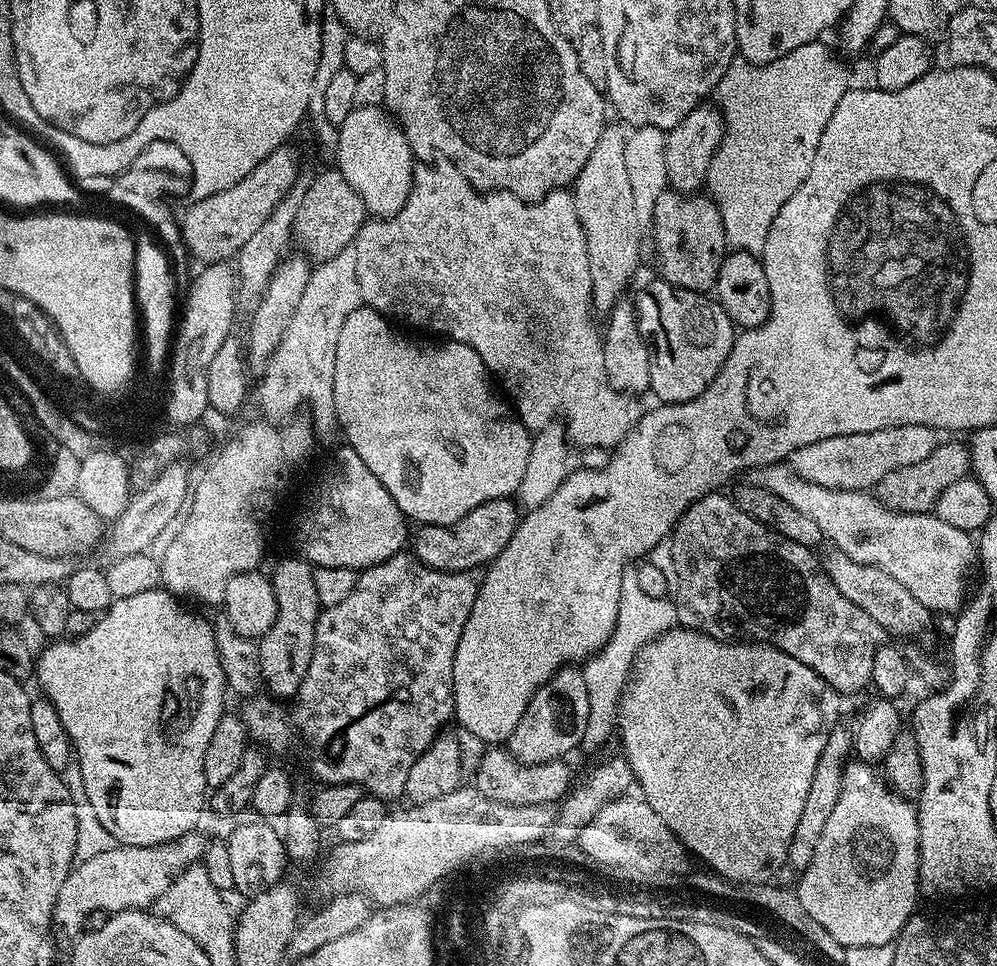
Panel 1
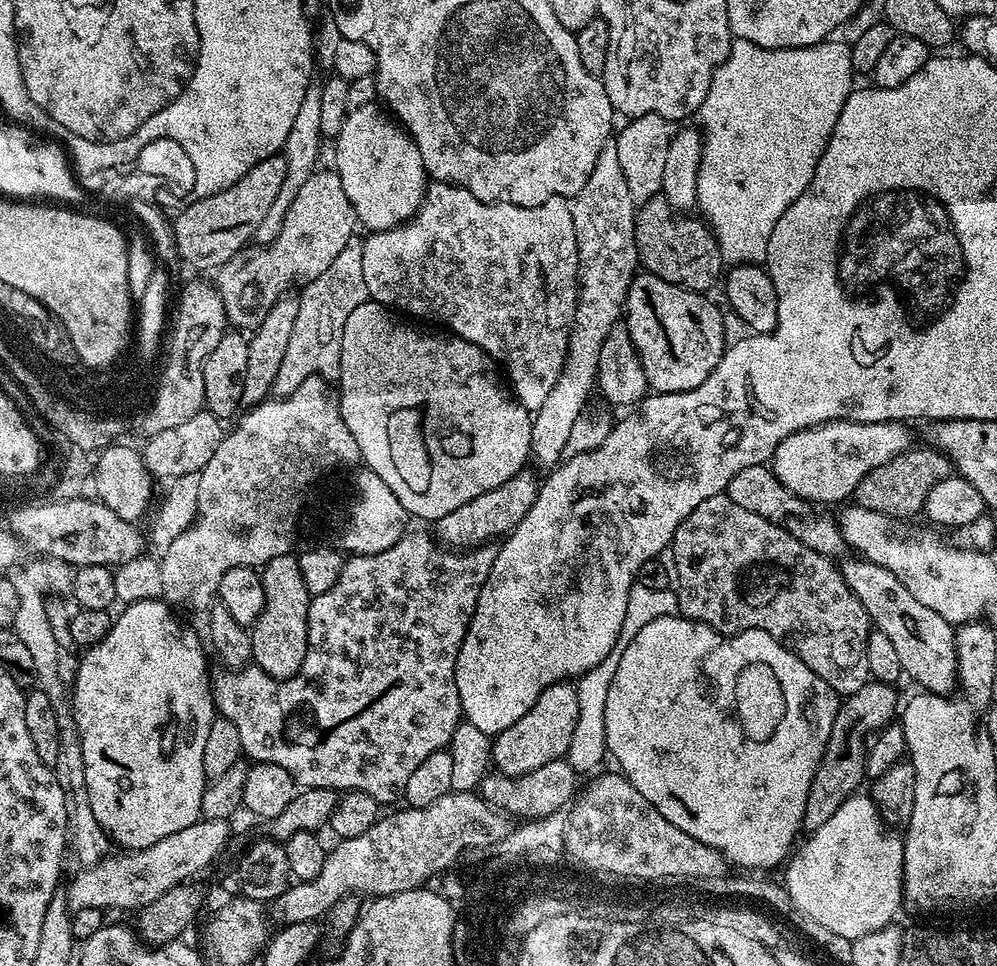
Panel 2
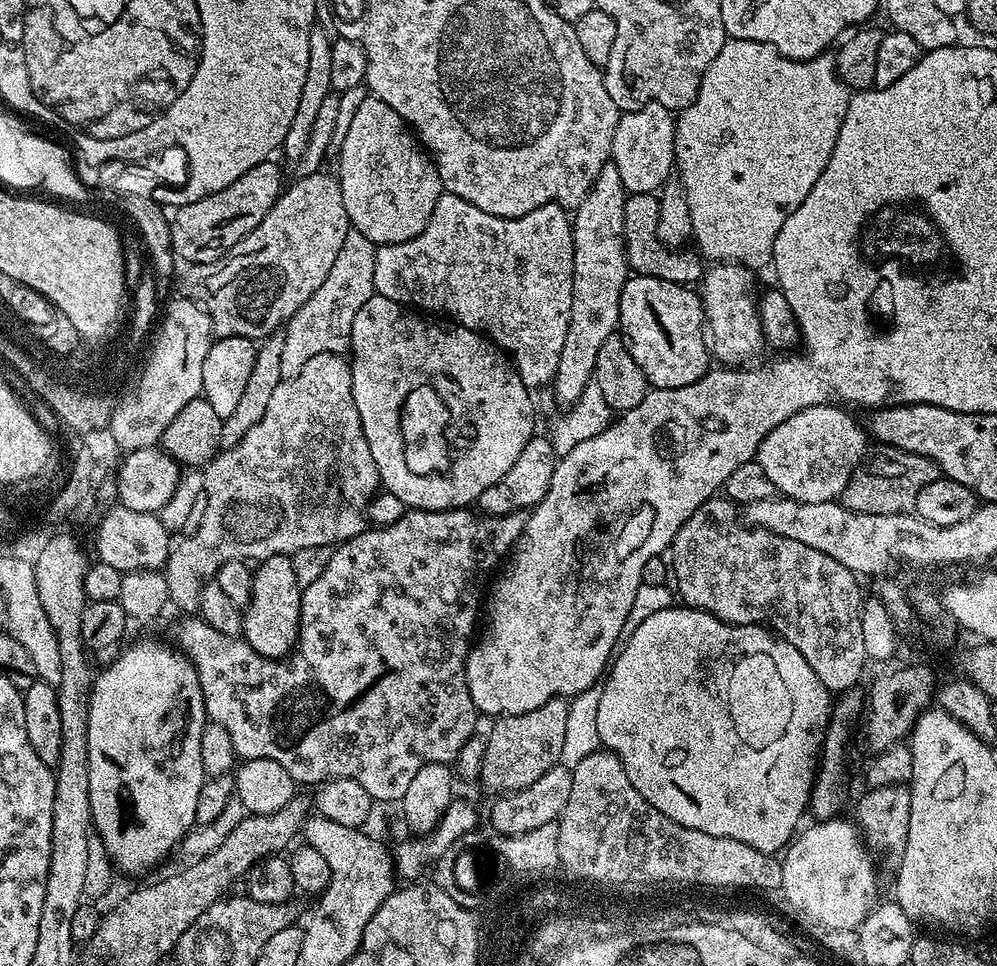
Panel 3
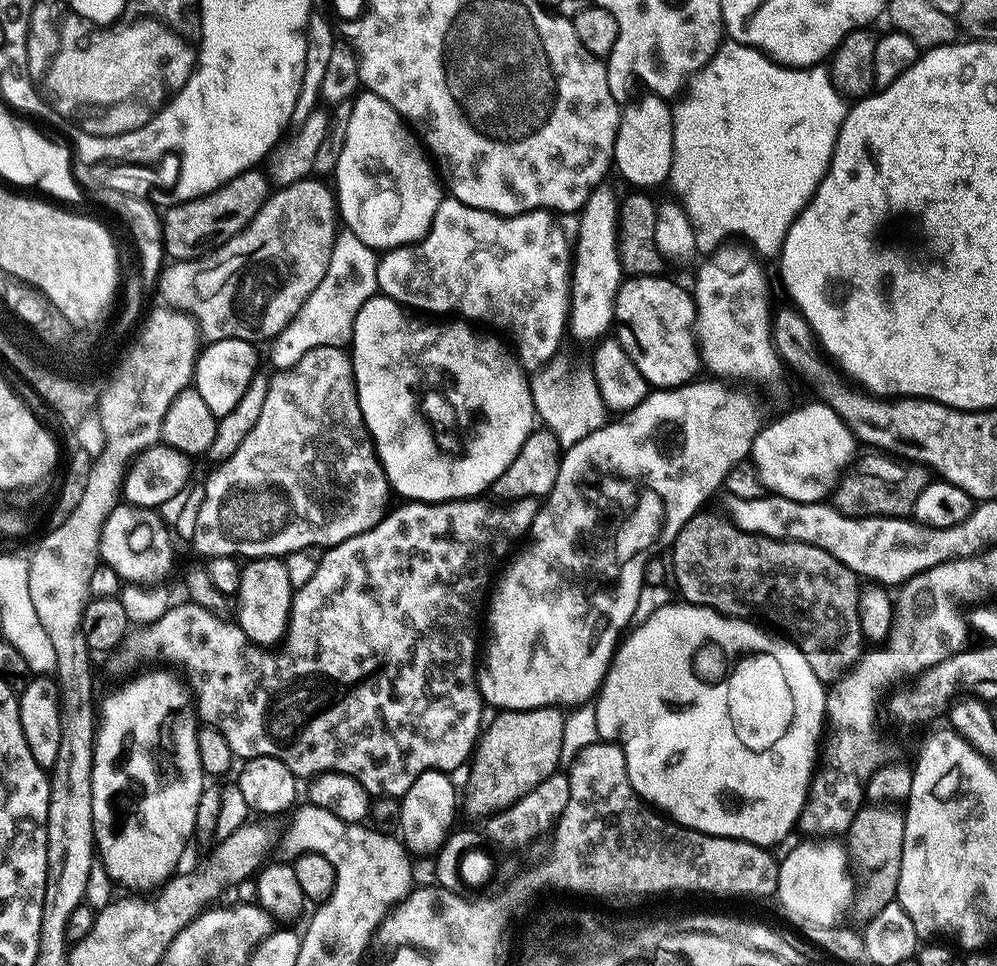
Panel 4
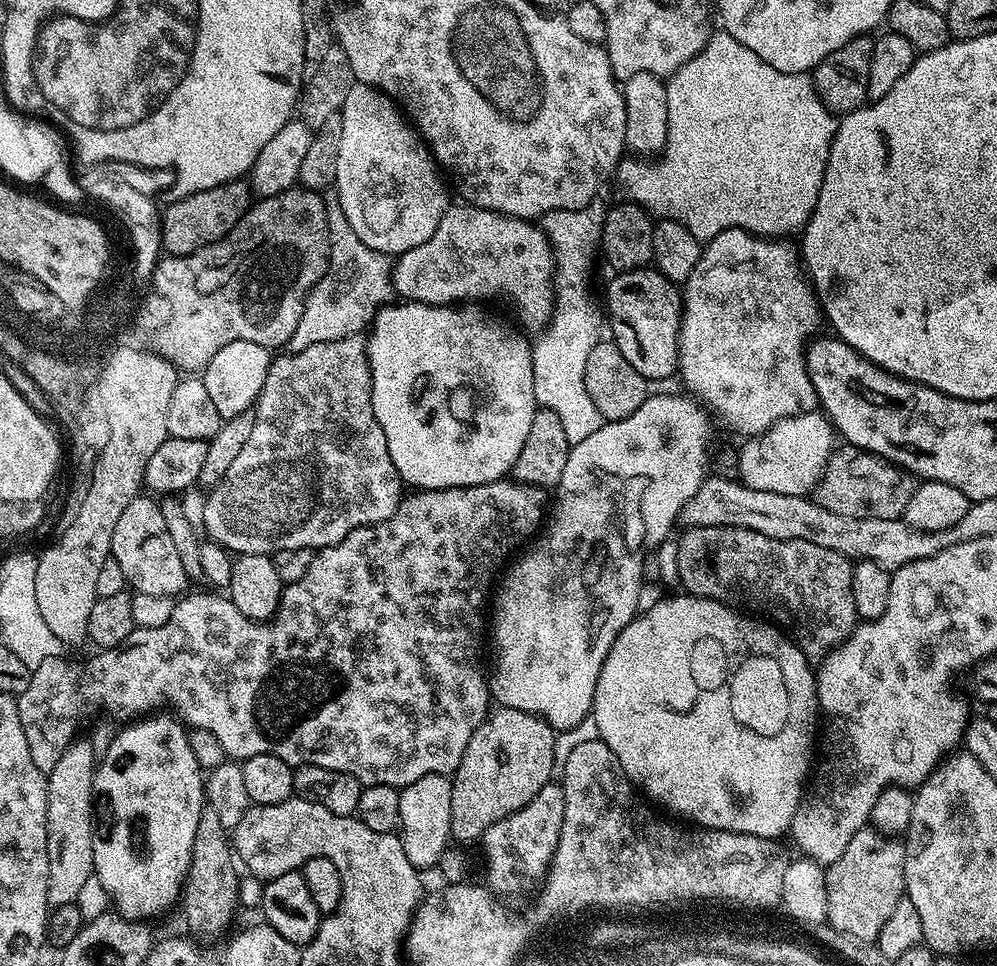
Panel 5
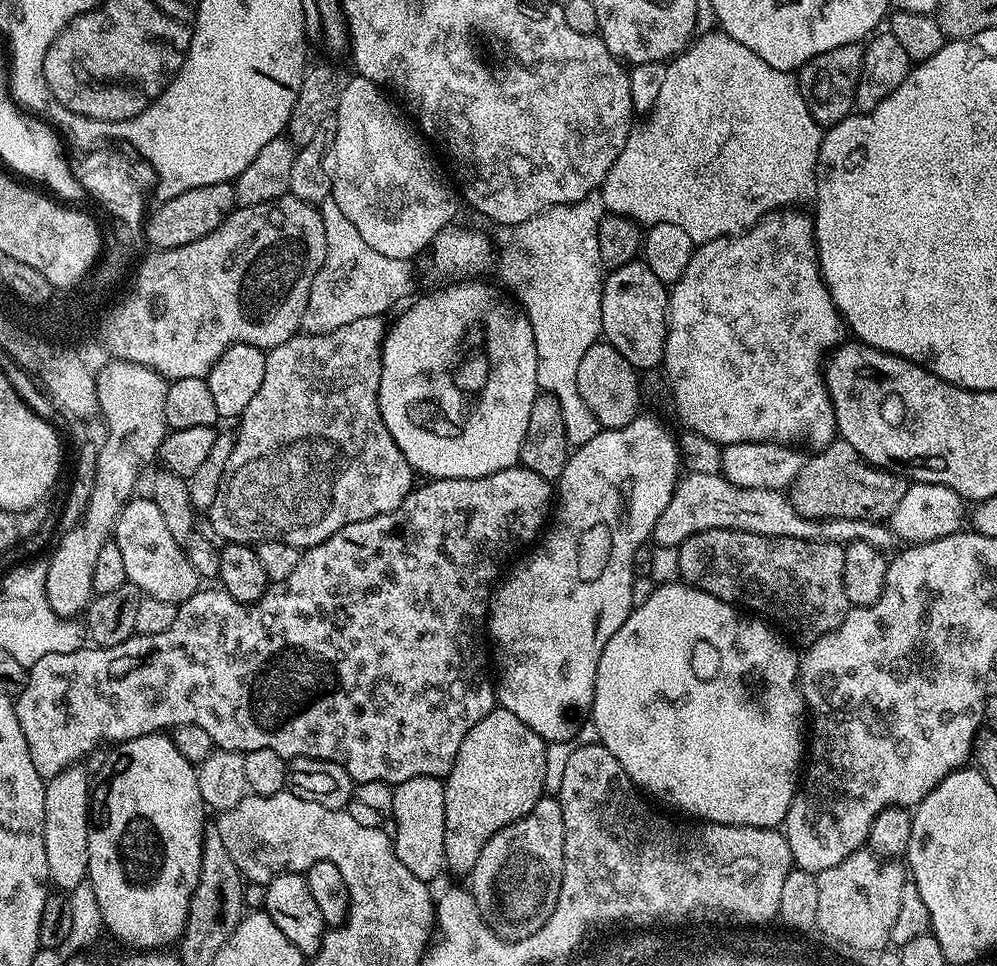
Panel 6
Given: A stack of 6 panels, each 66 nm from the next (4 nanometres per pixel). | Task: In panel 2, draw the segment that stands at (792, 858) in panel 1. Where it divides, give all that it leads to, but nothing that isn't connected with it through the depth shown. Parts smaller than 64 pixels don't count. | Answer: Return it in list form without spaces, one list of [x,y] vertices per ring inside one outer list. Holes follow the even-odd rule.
[[[869,679],[868,683],[862,686],[862,690],[858,690],[854,695],[845,696],[840,700],[840,708],[836,712],[834,726],[830,730],[830,738],[824,747],[824,757],[820,759],[820,767],[816,769],[812,785],[810,786],[810,794],[806,798],[806,810],[804,811],[804,822],[802,825],[805,833],[811,834],[818,830],[818,826],[823,826],[834,814],[834,810],[838,810],[838,806],[842,806],[842,802],[853,795],[859,789],[856,787],[863,780],[866,780],[866,758],[868,757],[870,734],[875,734],[881,728],[893,723],[895,716],[892,715],[895,712],[897,715],[898,712],[898,704],[896,708],[896,692],[892,688],[895,687],[891,683]]]

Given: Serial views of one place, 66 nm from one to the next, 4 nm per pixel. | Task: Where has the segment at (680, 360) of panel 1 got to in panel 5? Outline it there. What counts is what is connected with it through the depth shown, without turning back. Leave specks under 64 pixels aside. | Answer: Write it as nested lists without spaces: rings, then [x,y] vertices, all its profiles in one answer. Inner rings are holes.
[[[652,266],[617,272],[611,278],[606,316],[613,320],[612,343],[622,350],[626,362],[630,362],[630,366],[634,366],[634,370],[648,381],[675,377],[680,363],[676,343],[680,337],[681,289]]]

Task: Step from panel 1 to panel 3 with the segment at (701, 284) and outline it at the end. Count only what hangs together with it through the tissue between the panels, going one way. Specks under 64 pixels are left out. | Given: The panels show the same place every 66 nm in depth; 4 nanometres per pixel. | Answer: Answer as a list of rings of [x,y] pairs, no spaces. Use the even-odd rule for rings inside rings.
[[[634,192],[625,195],[622,210],[622,230],[624,231],[624,253],[628,267],[635,275],[662,278],[685,286],[696,286],[703,281],[706,264],[695,251],[668,248],[658,238],[660,202],[651,192]]]

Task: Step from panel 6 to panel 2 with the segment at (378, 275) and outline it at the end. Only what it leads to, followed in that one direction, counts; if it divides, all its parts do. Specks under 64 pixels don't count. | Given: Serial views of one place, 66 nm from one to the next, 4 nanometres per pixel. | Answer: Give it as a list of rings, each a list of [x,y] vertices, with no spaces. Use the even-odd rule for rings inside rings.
[[[362,243],[347,244],[342,254],[330,262],[326,274],[318,274],[318,278],[309,280],[301,292],[304,293],[299,293],[298,296],[298,316],[294,319],[293,333],[290,334],[290,342],[287,343],[282,364],[278,367],[274,385],[281,397],[288,396],[302,382],[306,382],[306,378],[324,370],[320,368],[326,367],[331,360],[333,363],[350,310],[369,299],[366,282],[362,278]]]

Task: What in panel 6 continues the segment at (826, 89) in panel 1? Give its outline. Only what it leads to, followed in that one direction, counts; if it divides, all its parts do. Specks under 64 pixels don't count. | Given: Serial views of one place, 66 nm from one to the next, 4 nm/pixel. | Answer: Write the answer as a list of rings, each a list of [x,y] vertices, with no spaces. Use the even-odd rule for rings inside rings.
[[[722,30],[708,32],[705,36],[697,35],[692,43],[666,64],[666,78],[662,81],[662,90],[658,93],[658,102],[654,102],[652,111],[647,117],[648,124],[637,123],[626,138],[626,146],[622,146],[622,154],[610,166],[598,195],[604,201],[604,207],[613,216],[629,216],[641,226],[653,224],[669,224],[678,226],[690,234],[693,245],[699,246],[717,240],[719,236],[735,236],[737,232],[752,228],[761,218],[789,206],[800,206],[803,200],[811,201],[816,194],[816,167],[818,166],[818,150],[824,137],[819,122],[812,117],[806,106],[806,98],[802,98],[797,77],[790,72],[774,70],[754,50],[742,46],[734,38],[730,38]]]

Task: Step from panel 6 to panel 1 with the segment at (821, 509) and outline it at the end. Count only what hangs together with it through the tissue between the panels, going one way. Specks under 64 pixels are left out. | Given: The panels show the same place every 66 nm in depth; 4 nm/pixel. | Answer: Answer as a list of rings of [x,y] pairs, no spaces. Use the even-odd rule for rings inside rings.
[[[937,443],[930,458],[922,458],[922,462],[914,462],[911,466],[896,468],[886,478],[876,483],[874,495],[880,503],[896,512],[931,513],[935,509],[938,498],[942,498],[942,490],[946,486],[954,486],[954,482],[965,479],[969,475],[972,458],[967,447],[960,444]]]

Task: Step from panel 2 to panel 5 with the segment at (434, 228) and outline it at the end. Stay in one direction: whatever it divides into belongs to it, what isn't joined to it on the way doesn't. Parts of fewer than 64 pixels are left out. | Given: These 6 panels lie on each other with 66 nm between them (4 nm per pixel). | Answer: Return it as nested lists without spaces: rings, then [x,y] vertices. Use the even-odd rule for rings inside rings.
[[[449,207],[428,241],[395,257],[392,269],[395,295],[417,304],[455,305],[509,296],[517,318],[525,324],[523,327],[529,333],[539,333],[554,299],[554,257],[547,232],[533,221],[519,220],[517,216],[463,207]]]

